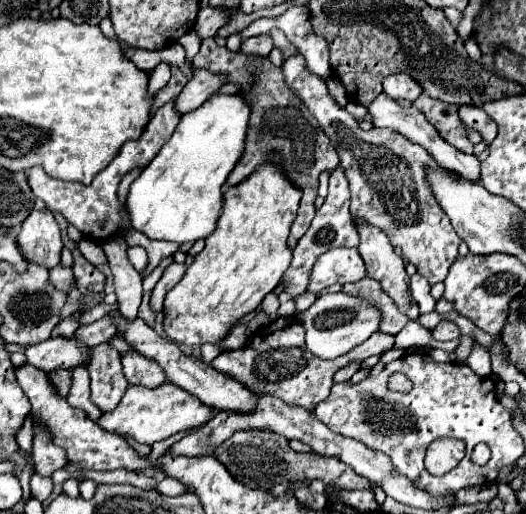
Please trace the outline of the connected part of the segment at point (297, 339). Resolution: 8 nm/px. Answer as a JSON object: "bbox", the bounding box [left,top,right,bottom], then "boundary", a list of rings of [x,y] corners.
{"bbox":[211,317,395,411],"boundary":[[[279,317],[273,323],[269,323],[263,331],[257,331],[245,347],[235,349],[235,351],[225,351],[219,357],[215,357],[211,367],[231,375],[235,381],[239,381],[243,387],[247,387],[255,395],[273,395],[273,397],[285,401],[287,405],[297,405],[297,407],[305,407],[305,409],[313,411],[317,407],[315,399],[325,399],[329,395],[329,389],[333,383],[333,373],[337,369],[341,369],[343,365],[347,365],[355,359],[363,361],[371,355],[381,355],[387,349],[391,349],[393,343],[395,343],[393,335],[373,333],[365,343],[357,345],[349,353],[345,353],[337,359],[331,359],[331,361],[323,361],[305,347],[301,323],[295,317],[291,317],[291,319]]]}

